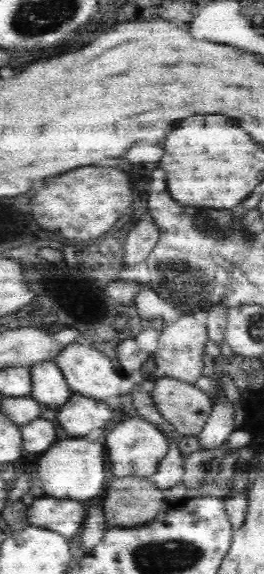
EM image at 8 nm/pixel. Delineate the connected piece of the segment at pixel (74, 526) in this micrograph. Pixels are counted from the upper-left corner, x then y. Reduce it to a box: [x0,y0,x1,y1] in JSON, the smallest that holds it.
[27,496,86,539]

